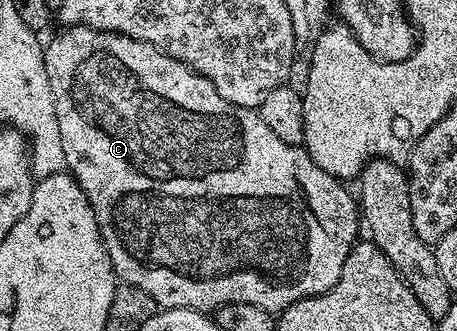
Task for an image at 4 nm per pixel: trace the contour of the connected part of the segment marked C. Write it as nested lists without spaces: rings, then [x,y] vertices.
[[[68,27],[60,36],[52,38],[51,45],[46,45],[43,61],[49,86],[53,90],[66,171],[83,187],[99,223],[99,232],[103,235],[103,245],[107,248],[111,266],[122,283],[145,290],[145,294],[149,294],[160,309],[191,308],[207,314],[229,303],[252,303],[265,309],[282,310],[299,300],[320,296],[341,278],[345,258],[349,258],[349,250],[361,236],[361,209],[356,197],[347,193],[346,183],[325,174],[325,170],[321,170],[321,166],[309,158],[306,148],[281,142],[281,138],[277,138],[277,134],[265,126],[263,117],[256,109],[242,108],[221,98],[221,94],[217,94],[215,87],[200,72],[194,72],[189,65],[166,56],[153,45],[122,36],[120,32]]]

